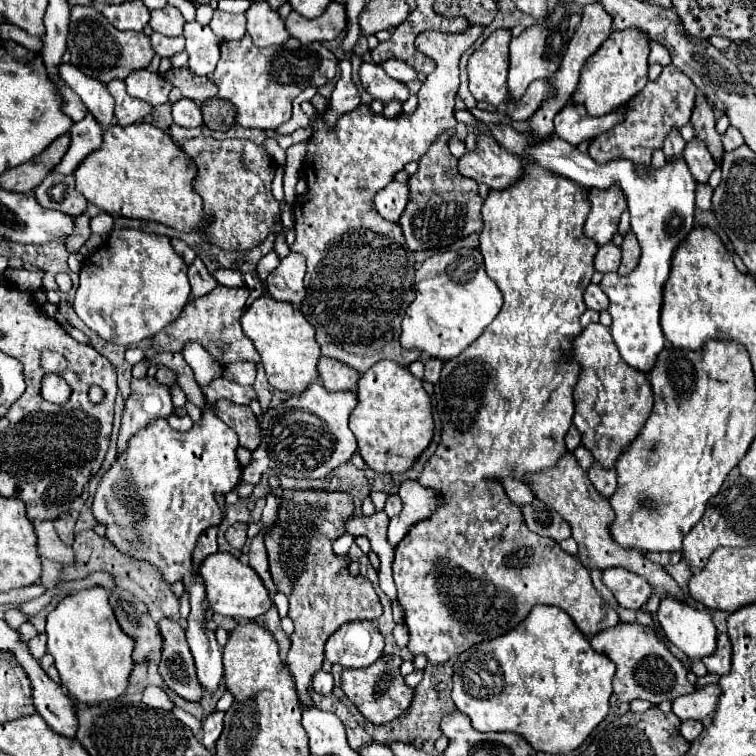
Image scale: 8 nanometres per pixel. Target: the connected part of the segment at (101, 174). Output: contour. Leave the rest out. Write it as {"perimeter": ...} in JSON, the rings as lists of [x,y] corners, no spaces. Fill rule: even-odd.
{"perimeter":[[[147,123],[109,127],[101,149],[91,153],[75,171],[77,191],[101,211],[163,223],[185,233],[199,231],[207,221],[203,199],[193,189],[195,177],[195,161],[165,131]]]}

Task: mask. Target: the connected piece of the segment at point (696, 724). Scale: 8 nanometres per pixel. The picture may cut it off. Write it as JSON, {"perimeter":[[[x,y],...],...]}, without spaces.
{"perimeter":[[[683,721],[681,725],[681,735],[687,739],[687,741],[695,741],[703,731],[703,723],[701,721]]]}

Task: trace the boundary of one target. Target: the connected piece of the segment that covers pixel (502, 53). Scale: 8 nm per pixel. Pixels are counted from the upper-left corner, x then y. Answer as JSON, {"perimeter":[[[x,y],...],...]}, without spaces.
{"perimeter":[[[509,29],[493,31],[483,45],[469,57],[469,91],[477,101],[499,105],[507,99],[509,69]]]}

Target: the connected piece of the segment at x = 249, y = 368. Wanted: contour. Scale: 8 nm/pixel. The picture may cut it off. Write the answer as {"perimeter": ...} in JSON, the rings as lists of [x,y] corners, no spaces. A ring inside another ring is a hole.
{"perimeter":[[[235,361],[225,365],[223,375],[229,377],[229,381],[239,381],[241,385],[253,385],[257,375],[257,365],[251,361]]]}

